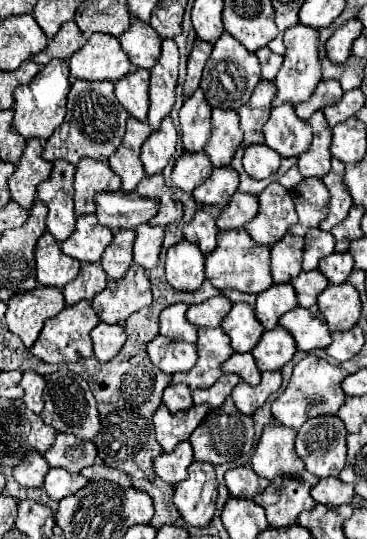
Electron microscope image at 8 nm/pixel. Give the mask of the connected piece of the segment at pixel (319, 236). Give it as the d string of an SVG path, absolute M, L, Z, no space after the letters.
M309 228L305 234L305 254L303 254L303 270L315 270L319 260L329 256L335 248L335 238L331 232L323 232L321 228Z

